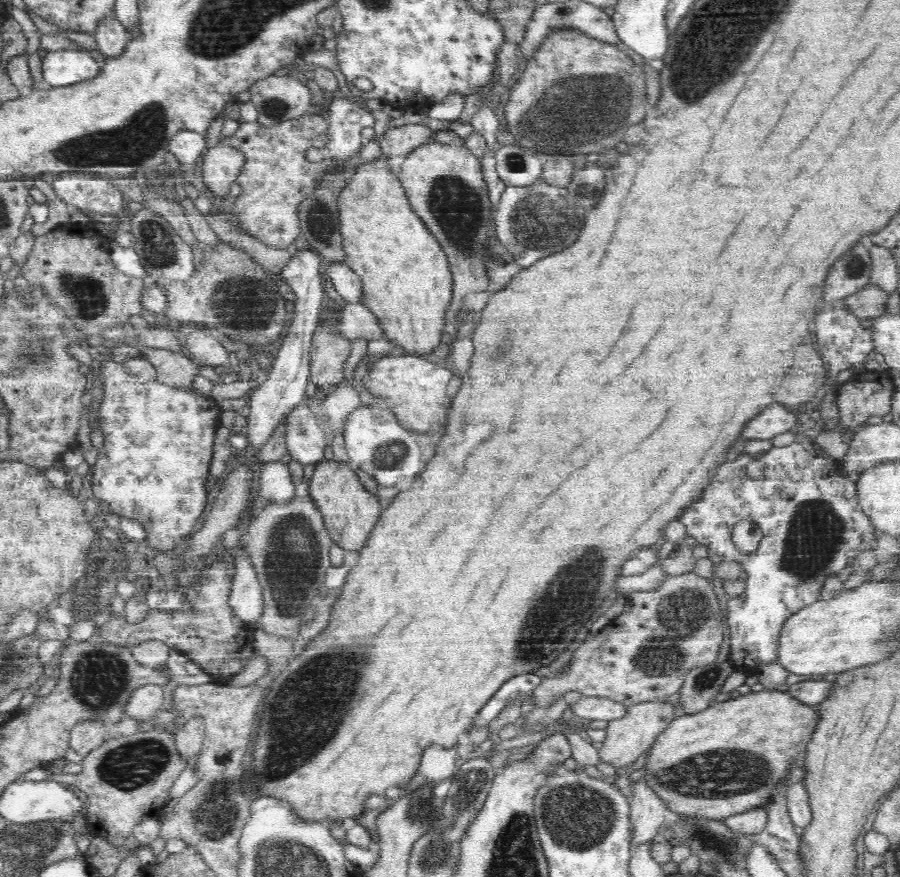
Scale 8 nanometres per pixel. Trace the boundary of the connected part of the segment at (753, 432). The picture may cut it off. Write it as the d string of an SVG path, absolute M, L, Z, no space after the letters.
M773 403L746 424L742 436L744 440L772 439L776 434L791 431L797 422L795 412L788 411L781 403Z

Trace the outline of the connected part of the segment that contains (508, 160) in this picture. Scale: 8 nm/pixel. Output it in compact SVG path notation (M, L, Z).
M519 145L497 148L495 160L498 176L506 187L530 185L541 177L543 157Z

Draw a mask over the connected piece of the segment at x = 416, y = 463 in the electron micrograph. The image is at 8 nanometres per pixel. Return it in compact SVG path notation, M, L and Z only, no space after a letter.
M359 407L346 420L346 432L343 435L346 438L348 463L354 471L362 470L370 474L383 487L393 487L404 480L412 482L424 472L420 447L410 431L402 428L394 414L386 414L384 410L376 408Z

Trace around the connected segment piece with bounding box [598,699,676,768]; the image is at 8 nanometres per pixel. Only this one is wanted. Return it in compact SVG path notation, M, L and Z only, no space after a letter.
M666 699L651 700L636 703L627 707L626 716L609 721L606 728L605 740L598 746L600 760L614 765L614 767L627 767L652 746L656 736L668 728L668 724L676 718L674 705Z

